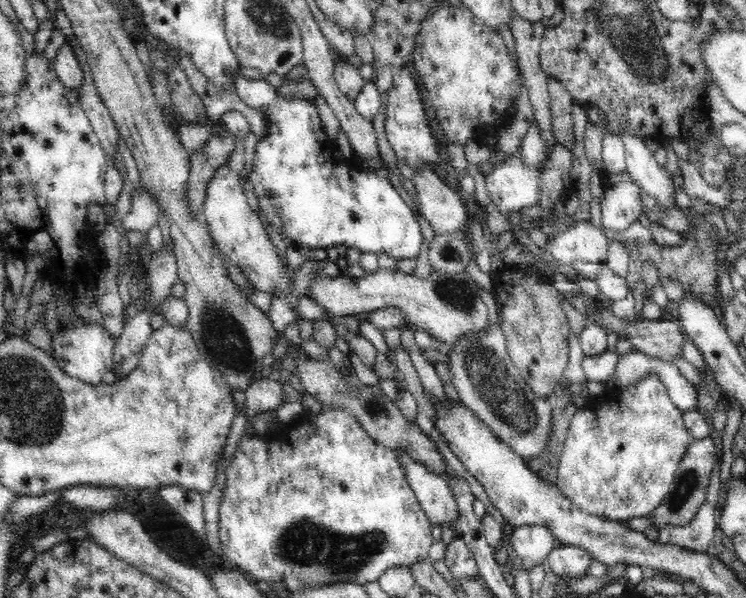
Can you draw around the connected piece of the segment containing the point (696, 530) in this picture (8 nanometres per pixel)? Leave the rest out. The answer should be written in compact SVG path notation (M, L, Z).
M716 457L710 473L710 486L704 504L700 506L696 516L683 527L672 527L662 525L659 528L659 540L664 543L678 544L691 554L702 554L708 552L710 542L716 532L716 510L720 481L720 460Z

